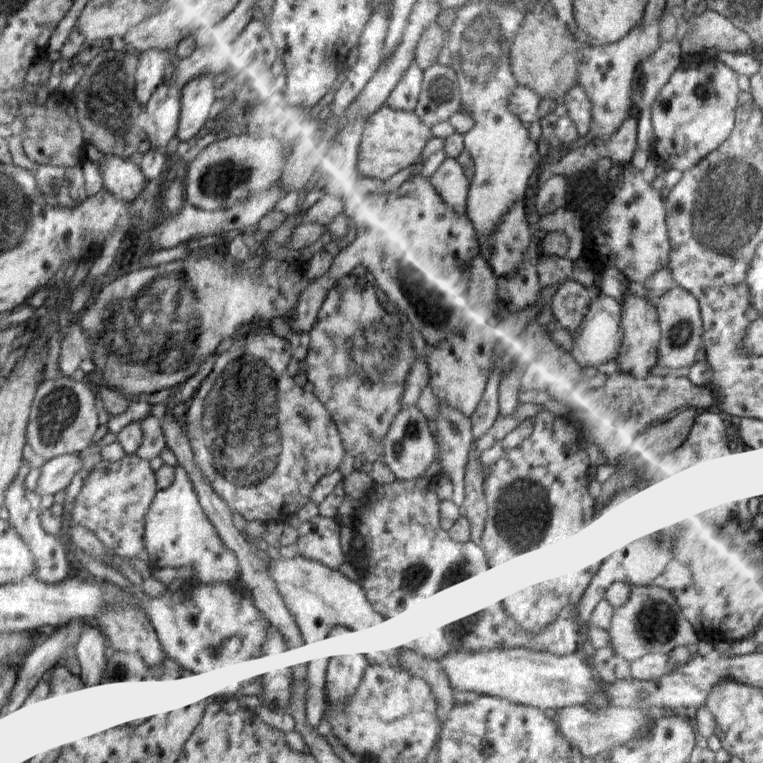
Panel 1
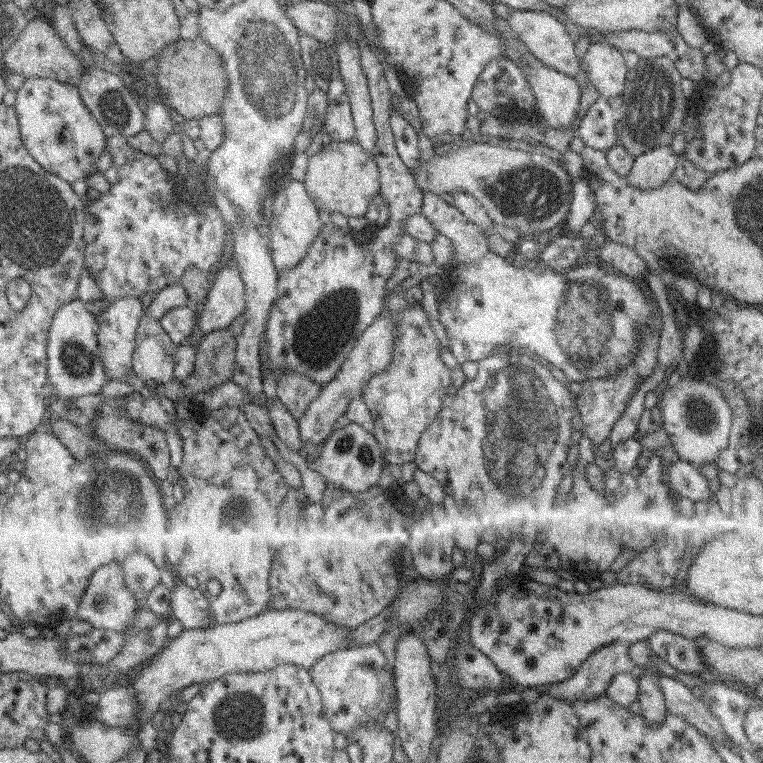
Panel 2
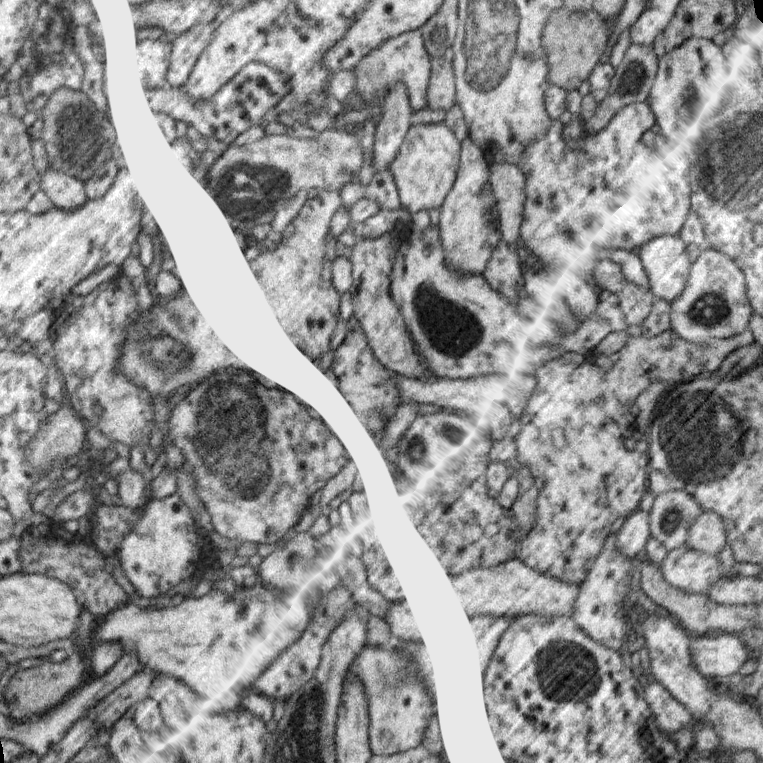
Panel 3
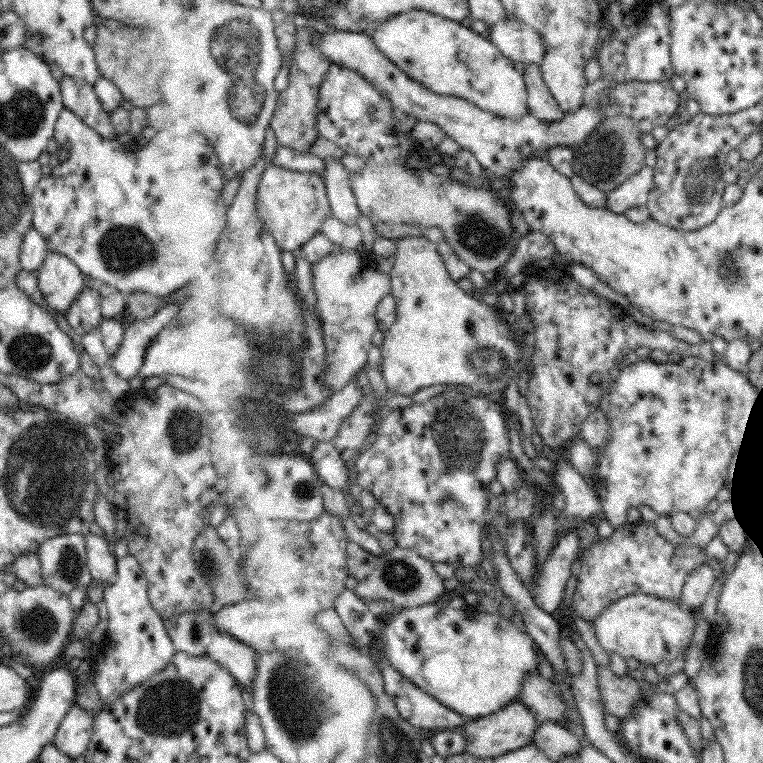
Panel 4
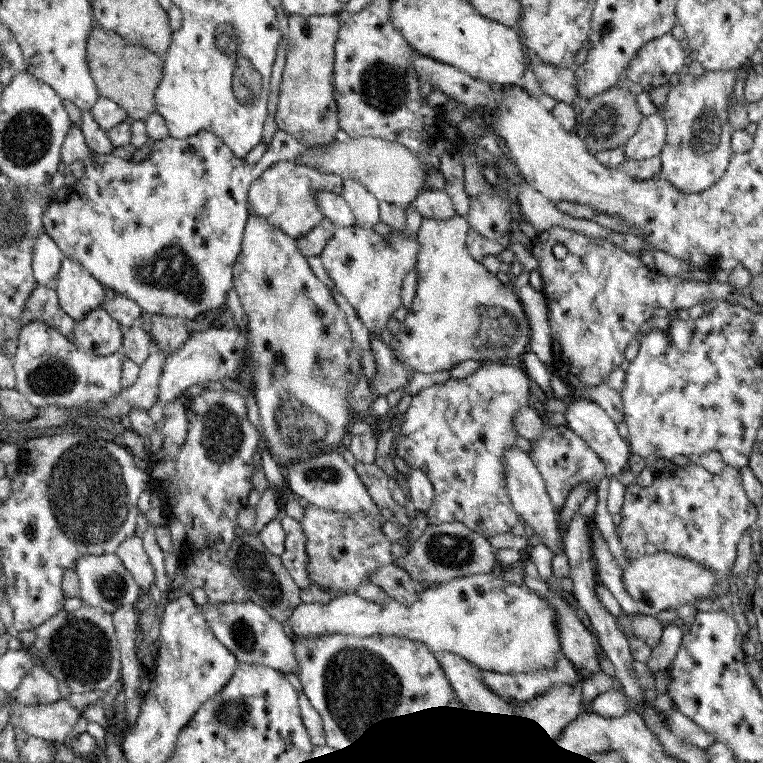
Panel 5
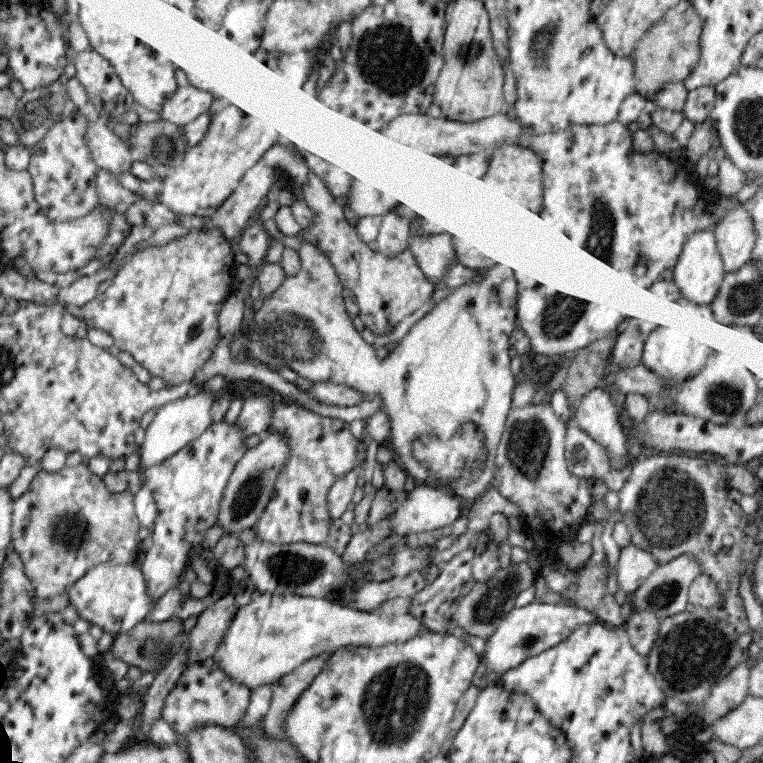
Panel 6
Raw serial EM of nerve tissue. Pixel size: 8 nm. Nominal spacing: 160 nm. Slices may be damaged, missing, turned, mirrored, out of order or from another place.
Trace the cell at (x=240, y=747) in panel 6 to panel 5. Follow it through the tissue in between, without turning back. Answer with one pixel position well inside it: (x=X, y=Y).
(x=544, y=717)

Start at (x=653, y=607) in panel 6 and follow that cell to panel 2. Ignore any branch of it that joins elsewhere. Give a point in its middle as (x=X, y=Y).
(x=141, y=577)

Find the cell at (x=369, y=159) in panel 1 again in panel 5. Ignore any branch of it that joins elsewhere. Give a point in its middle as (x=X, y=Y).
(x=284, y=197)

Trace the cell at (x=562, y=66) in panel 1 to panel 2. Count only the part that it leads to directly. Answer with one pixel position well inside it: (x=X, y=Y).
(x=191, y=78)

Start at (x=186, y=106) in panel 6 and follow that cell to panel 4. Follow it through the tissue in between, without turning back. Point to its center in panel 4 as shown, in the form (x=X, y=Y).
(x=540, y=104)

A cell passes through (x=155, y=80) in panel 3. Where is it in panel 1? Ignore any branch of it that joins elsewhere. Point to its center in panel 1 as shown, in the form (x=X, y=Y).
(x=152, y=64)

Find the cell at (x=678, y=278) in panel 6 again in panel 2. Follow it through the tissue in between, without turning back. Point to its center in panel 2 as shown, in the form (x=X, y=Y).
(x=115, y=336)

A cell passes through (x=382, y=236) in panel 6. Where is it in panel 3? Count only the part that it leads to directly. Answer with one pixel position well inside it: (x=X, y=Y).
(x=398, y=117)

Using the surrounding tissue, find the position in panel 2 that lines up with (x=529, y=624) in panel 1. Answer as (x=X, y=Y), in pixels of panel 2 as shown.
(x=239, y=600)

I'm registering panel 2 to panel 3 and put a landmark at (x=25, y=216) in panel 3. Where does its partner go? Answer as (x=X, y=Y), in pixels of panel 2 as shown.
(x=690, y=181)

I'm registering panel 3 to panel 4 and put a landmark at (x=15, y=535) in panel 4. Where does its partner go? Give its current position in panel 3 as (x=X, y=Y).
(x=739, y=491)

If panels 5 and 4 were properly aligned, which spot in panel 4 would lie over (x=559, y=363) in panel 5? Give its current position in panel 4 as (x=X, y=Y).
(x=524, y=398)

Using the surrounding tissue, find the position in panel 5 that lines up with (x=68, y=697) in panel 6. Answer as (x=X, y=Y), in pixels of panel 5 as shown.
(x=683, y=677)

